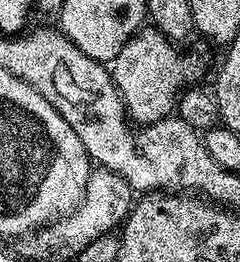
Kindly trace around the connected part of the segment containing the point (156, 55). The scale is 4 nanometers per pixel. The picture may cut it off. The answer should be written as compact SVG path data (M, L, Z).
M143 27L113 59L110 75L125 105L126 114L139 125L168 118L186 85L197 85L205 75L205 63L197 55L181 55L181 49L154 27Z

